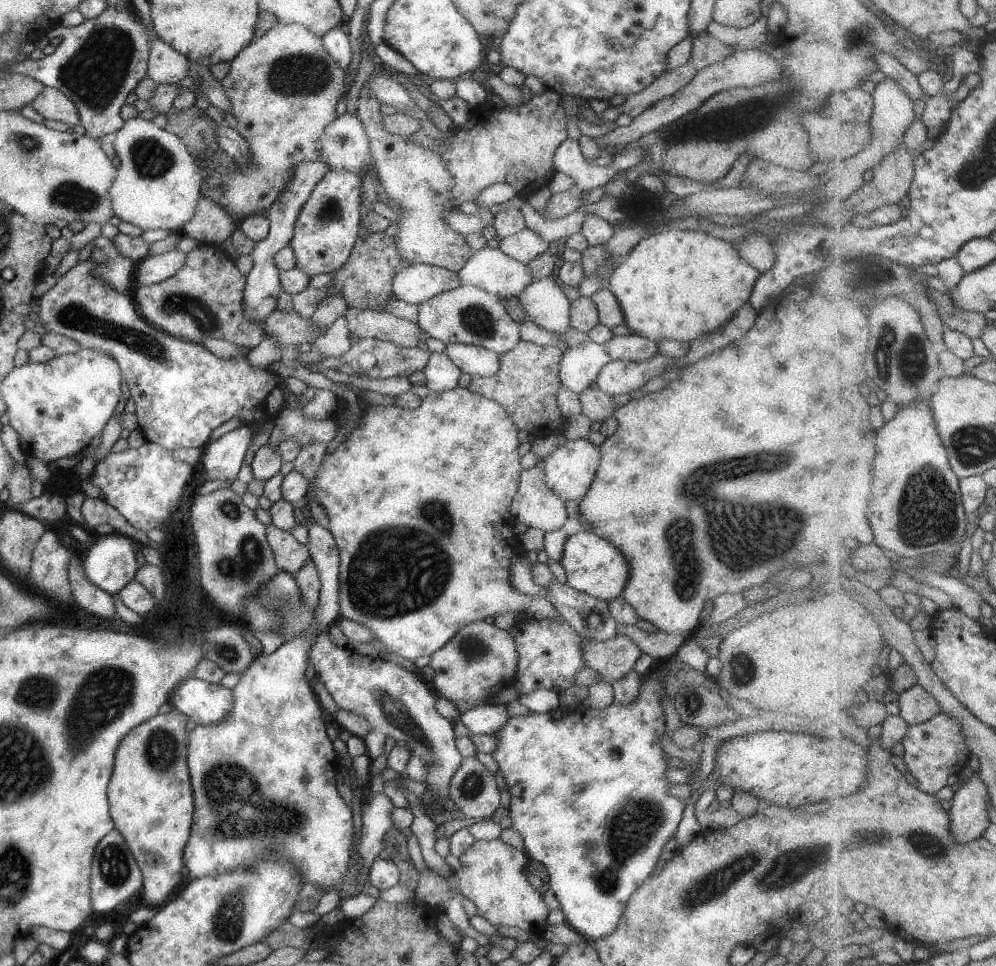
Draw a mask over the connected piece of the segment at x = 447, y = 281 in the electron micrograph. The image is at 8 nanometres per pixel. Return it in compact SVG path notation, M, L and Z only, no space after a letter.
M410 263L391 278L391 296L409 305L419 305L457 286L460 283L455 272L433 265Z

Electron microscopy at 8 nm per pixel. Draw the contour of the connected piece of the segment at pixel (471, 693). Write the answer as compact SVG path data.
M485 620L463 626L447 644L430 655L429 665L433 670L431 684L437 696L454 705L469 703L477 706L488 702L503 688L510 687L515 680L517 646L513 638L494 624Z

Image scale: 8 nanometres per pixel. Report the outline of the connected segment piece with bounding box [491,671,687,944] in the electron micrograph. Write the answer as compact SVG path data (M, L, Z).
M648 671L641 676L641 686L637 698L627 704L627 706L615 706L611 704L603 710L603 715L599 717L589 718L585 714L584 709L571 708L565 711L559 706L546 712L528 712L527 716L513 716L507 718L503 722L503 726L499 726L493 736L496 744L491 758L495 760L498 770L503 772L505 782L509 784L509 815L511 819L511 827L517 831L523 839L523 852L529 860L536 860L547 871L544 886L547 886L555 896L559 904L559 909L563 912L565 925L584 937L589 944L599 940L615 930L619 918L623 915L629 896L633 890L637 890L643 883L643 880L653 871L656 866L657 859L661 852L663 844L671 838L676 832L679 821L682 819L682 813L686 808L686 800L678 799L667 793L668 781L665 779L665 770L668 765L665 763L665 754L659 745L659 736L666 734L664 727L664 712L659 702L659 692L663 687L663 677L665 672L655 672L653 674Z

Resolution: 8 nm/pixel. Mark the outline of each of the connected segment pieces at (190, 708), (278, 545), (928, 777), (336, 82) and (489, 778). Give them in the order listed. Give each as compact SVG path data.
M186 677L172 689L168 702L195 725L219 722L231 708L231 689Z
M268 525L265 528L266 542L275 556L275 565L281 572L295 574L303 568L308 560L308 550L303 544L299 544L289 531L281 531L275 526Z
M943 712L928 722L909 725L902 745L907 771L917 780L918 788L931 795L947 786L949 776L959 776L967 767L972 754L959 722Z
M297 24L273 26L235 54L235 58L230 61L229 71L220 82L231 106L229 113L237 123L235 130L247 142L249 160L243 166L234 163L233 170L227 172L220 182L223 186L220 197L224 202L222 209L231 220L240 222L252 212L264 213L279 196L283 184L291 178L295 166L301 162L319 161L317 140L325 126L338 117L335 105L347 92L344 80L345 71L339 70L337 64L327 56L320 38L315 38L311 32Z
M474 756L462 758L449 783L449 798L465 818L489 819L498 808L494 776Z

